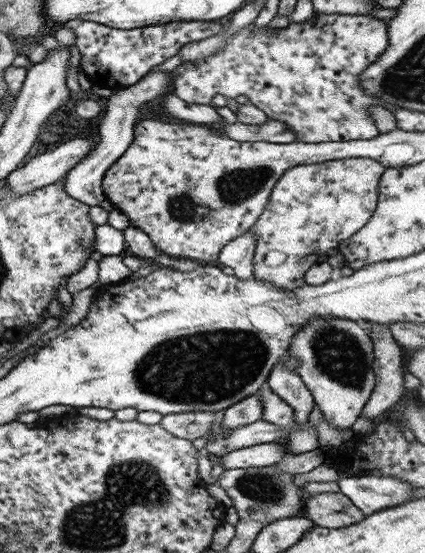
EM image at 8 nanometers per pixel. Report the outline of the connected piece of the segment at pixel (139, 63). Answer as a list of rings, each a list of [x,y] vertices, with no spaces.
[[[72,19],[62,24],[75,34],[75,46],[80,53],[80,70],[92,85],[113,90],[136,83],[153,66],[174,56],[184,44],[204,40],[221,30],[221,21],[166,22],[150,27],[120,30],[86,19]]]

